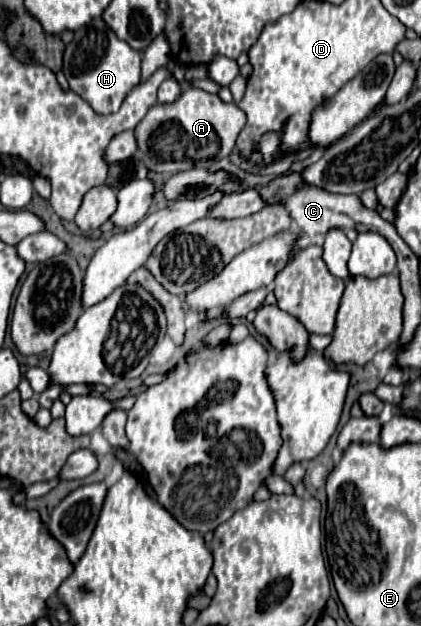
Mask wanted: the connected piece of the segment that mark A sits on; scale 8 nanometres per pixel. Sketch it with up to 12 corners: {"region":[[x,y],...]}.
{"region":[[189,87],[135,125],[155,173],[211,167],[245,113]]}

